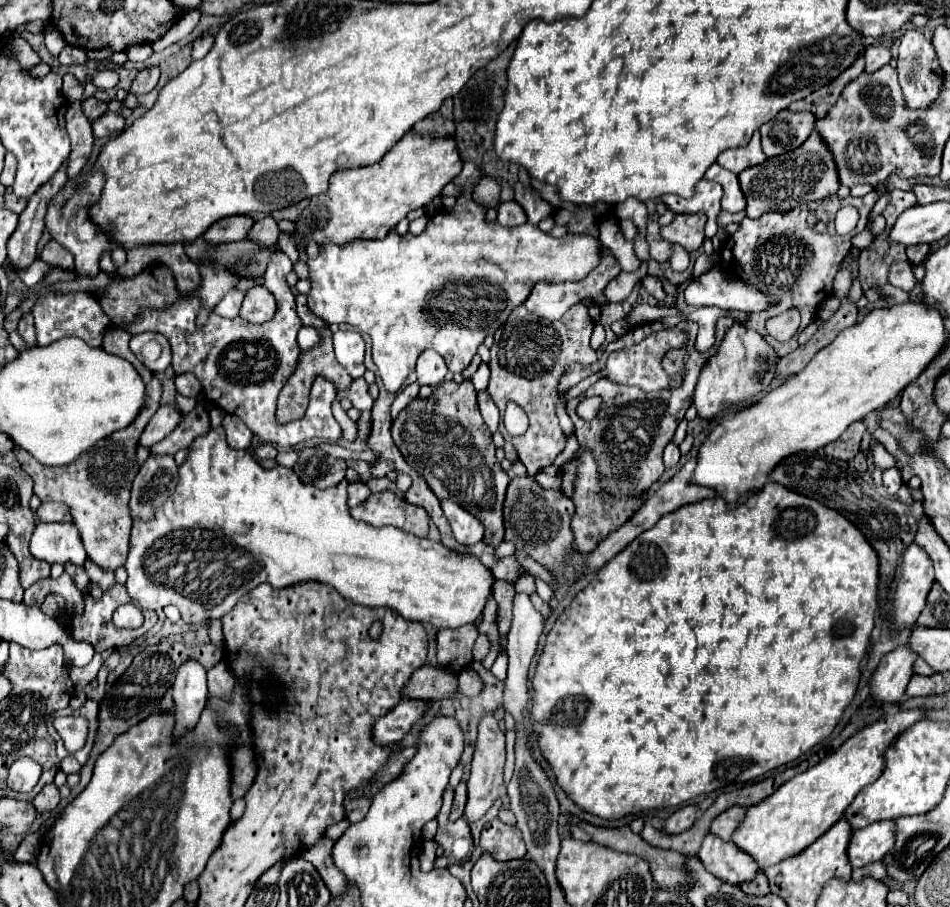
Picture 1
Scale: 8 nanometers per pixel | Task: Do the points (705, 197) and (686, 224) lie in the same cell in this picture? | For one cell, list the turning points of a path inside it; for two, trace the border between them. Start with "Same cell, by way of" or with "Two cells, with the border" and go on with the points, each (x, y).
Two cells, with the border (675, 214), (696, 214), (704, 212), (707, 215), (707, 223), (705, 226), (705, 238)

